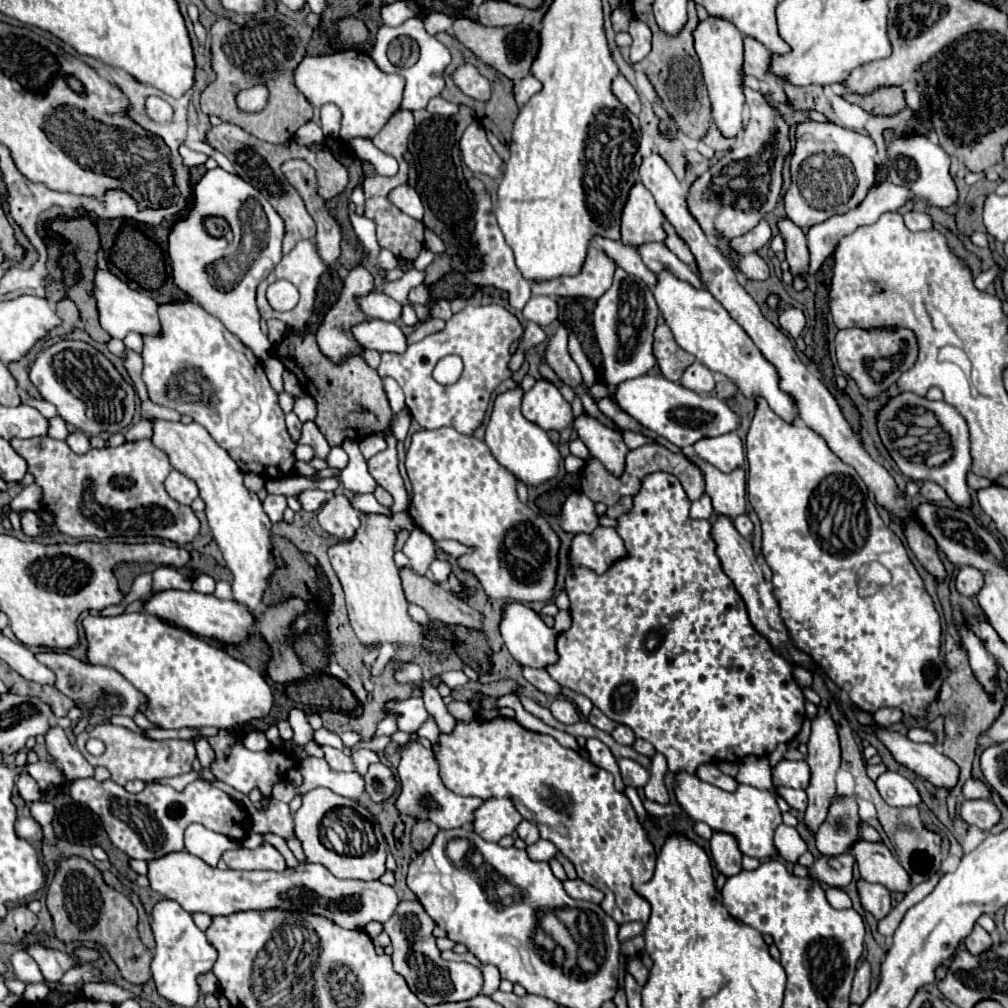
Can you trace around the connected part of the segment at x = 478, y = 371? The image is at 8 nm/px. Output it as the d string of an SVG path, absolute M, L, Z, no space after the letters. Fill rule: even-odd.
M467 303L463 311L455 313L447 321L447 327L443 331L409 345L403 355L381 353L379 375L381 377L389 375L401 385L405 393L405 405L409 407L413 419L423 429L453 427L463 435L473 435L475 429L483 423L491 393L501 381L513 375L513 371L509 369L511 361L509 347L513 341L521 339L521 335L523 335L521 321L507 309L499 305ZM445 355L459 355L465 363L461 379L449 387L439 385L431 375L437 361L443 359Z

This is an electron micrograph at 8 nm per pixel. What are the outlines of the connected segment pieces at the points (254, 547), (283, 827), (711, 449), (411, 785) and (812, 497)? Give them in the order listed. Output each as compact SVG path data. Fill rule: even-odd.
M153 421L153 443L163 449L171 465L191 477L205 501L205 513L209 519L209 527L213 537L223 553L227 567L233 573L233 599L247 605L249 609L257 609L263 593L271 587L271 577L279 567L273 561L273 545L271 545L271 521L265 515L261 501L255 493L247 491L243 485L243 473L237 463L229 457L225 449L221 449L207 429L199 423L171 423L171 421Z
M213 781L213 785L217 785L219 789L223 789L225 793L229 793L241 806L246 807L245 810L251 815L253 831L257 831L257 833L273 833L273 835L281 837L287 843L287 847L293 851L293 855L301 863L305 861L301 843L295 837L289 837L289 835L293 835L293 825L295 823L293 823L293 815L291 815L287 803L283 803L283 801L271 801L269 809L261 812L254 807L247 795L235 791L233 787L225 785L223 781Z
M737 433L701 439L693 445L693 449L703 461L715 465L723 473L731 473L733 469L745 467L743 441L737 437Z
M411 743L403 751L403 759L397 767L397 779L401 783L401 791L395 801L397 809L415 819L431 819L441 829L455 829L471 823L475 809L483 803L479 797L461 797L451 789L447 789L439 777L439 765L435 753L425 749L421 743Z
M757 399L757 411L745 445L749 461L749 503L763 527L763 557L773 573L773 595L795 647L809 653L839 691L847 693L863 711L875 713L883 707L897 707L905 715L925 717L927 705L943 685L941 671L945 671L939 657L939 613L931 595L925 591L923 579L907 557L901 539L879 519L865 483L851 465L845 465L825 445L823 437L805 423L783 421L761 399ZM871 561L885 565L893 579L875 595L861 597L855 575L863 563Z

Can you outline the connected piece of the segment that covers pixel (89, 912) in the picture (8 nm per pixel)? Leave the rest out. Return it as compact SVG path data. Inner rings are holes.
M69 857L59 863L57 875L47 891L47 907L53 917L55 935L63 943L99 943L115 961L123 979L131 985L145 985L151 979L149 965L153 953L141 943L137 933L137 909L123 893L109 887L95 865L81 857Z

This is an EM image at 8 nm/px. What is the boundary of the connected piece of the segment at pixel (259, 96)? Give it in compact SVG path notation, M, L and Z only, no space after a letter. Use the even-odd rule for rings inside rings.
M253 87L253 89L241 91L241 93L237 95L239 107L241 107L243 111L259 111L259 109L263 109L265 99L267 99L265 87Z

